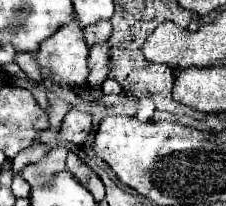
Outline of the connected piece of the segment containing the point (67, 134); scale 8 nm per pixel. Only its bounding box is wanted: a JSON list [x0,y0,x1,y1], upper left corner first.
[60,108,92,144]

